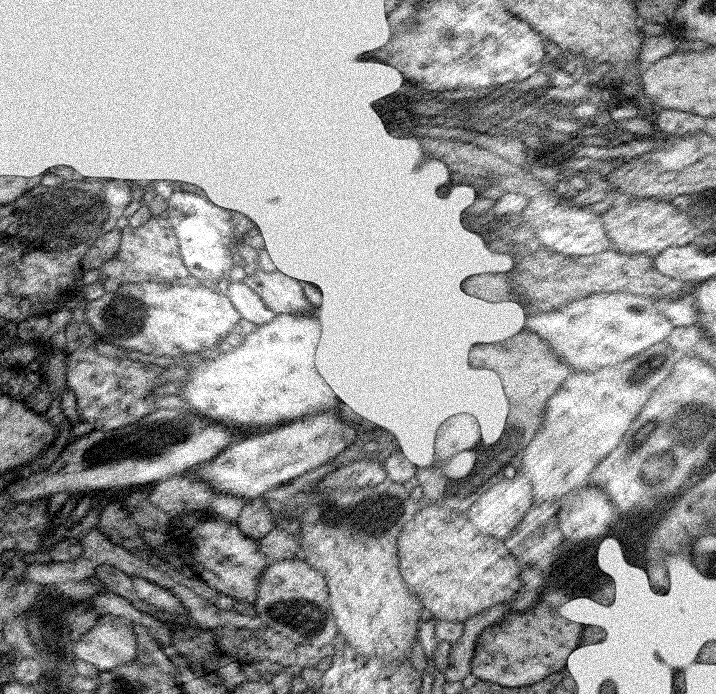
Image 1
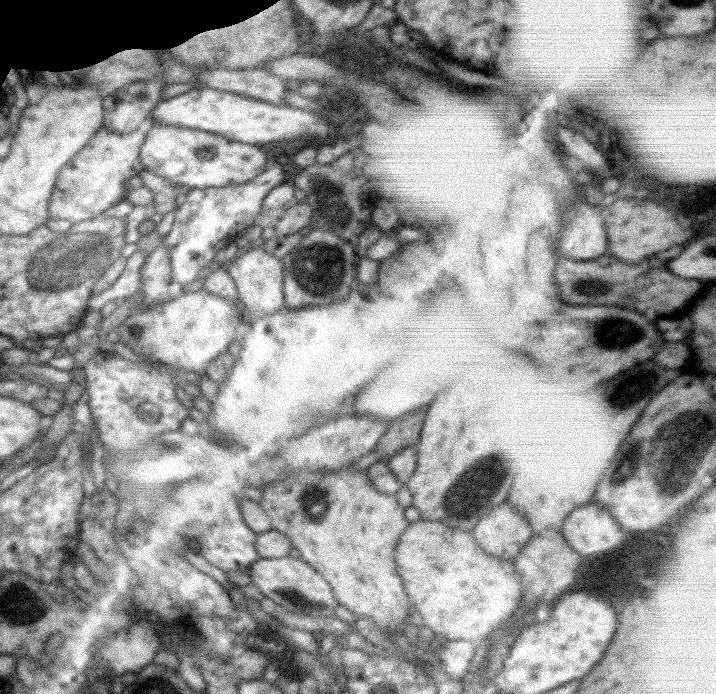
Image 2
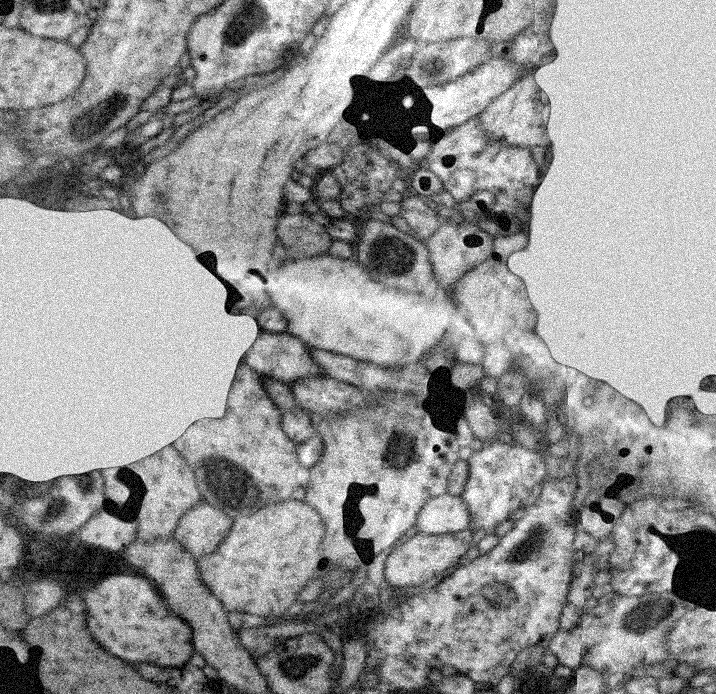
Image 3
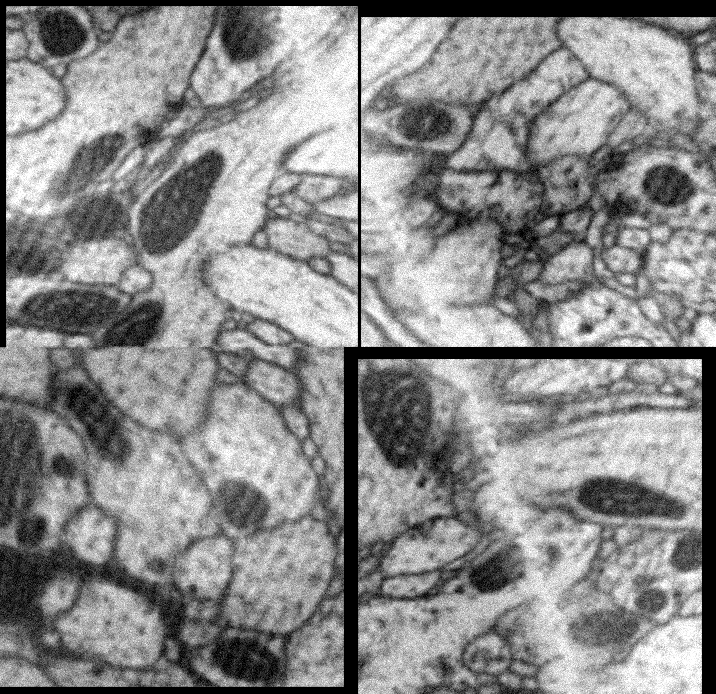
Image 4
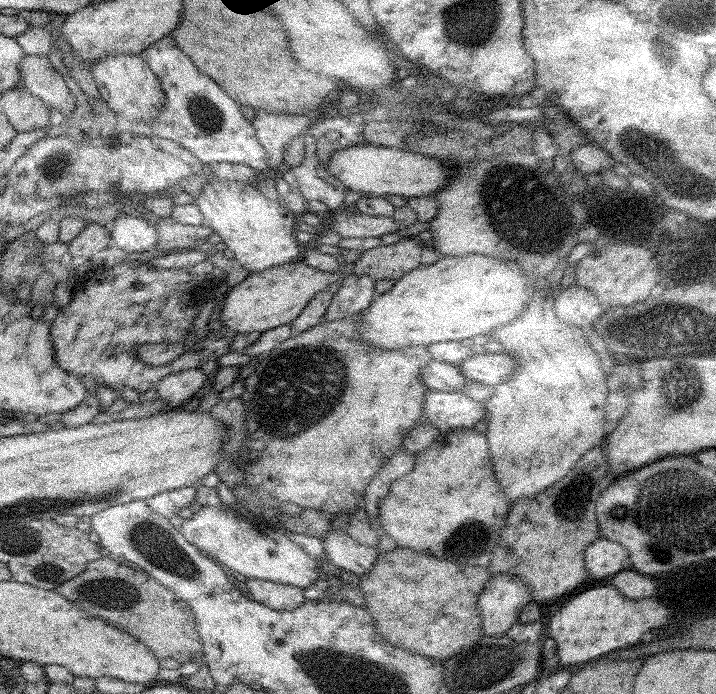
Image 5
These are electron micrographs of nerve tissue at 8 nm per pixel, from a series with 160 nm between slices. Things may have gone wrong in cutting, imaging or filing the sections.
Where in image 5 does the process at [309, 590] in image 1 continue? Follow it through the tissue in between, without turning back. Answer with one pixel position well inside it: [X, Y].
[277, 596]

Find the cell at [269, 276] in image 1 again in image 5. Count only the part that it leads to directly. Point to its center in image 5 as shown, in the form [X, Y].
[261, 232]

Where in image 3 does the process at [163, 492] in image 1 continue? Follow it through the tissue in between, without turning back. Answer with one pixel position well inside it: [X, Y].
[486, 427]

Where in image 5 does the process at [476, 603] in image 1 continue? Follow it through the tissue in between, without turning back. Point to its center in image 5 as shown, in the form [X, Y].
[428, 606]

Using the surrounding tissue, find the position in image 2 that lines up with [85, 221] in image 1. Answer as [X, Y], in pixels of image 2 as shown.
[90, 259]

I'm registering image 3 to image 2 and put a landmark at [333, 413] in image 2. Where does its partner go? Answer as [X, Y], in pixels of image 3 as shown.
[372, 380]

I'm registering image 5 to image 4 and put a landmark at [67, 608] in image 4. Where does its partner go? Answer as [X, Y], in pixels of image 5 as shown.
[629, 600]

